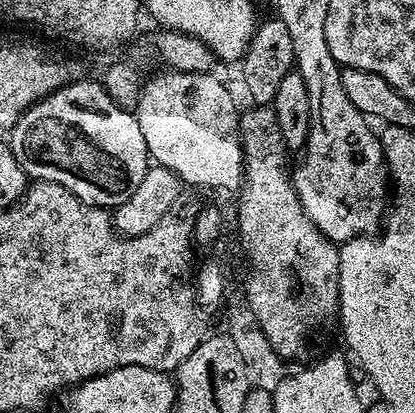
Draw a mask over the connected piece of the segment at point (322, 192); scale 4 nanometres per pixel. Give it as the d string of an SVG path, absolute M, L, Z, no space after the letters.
M326 38L323 39L325 52L325 69L315 67L315 75L311 75L311 83L307 86L309 93L309 109L311 110L311 128L307 138L307 146L301 152L299 164L294 164L291 179L295 182L295 192L305 209L305 213L321 229L325 237L342 245L349 239L358 239L360 235L370 235L380 230L389 207L387 187L389 188L389 172L383 158L383 140L378 134L371 132L372 124L368 116L362 115L345 97L339 85L340 68L329 51Z

